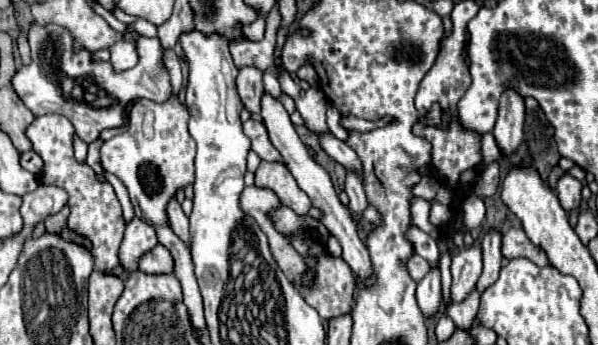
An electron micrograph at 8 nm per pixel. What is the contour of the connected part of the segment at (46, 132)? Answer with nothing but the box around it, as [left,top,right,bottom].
[27,114,125,272]

